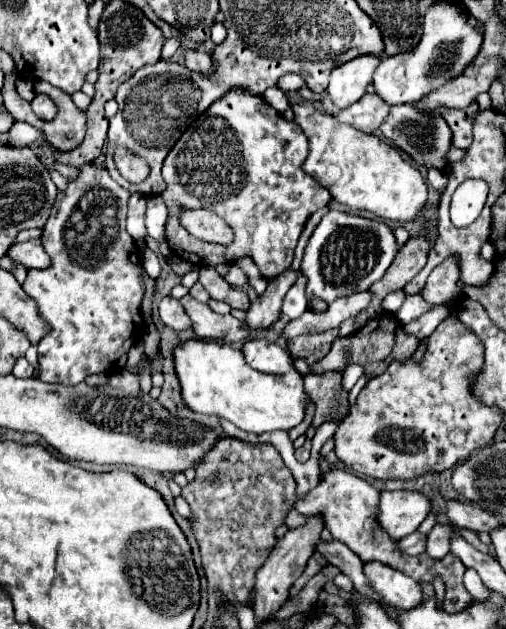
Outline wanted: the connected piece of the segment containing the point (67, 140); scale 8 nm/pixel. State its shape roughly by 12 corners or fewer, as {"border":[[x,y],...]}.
{"border":[[44,80],[36,92],[48,94],[58,114],[46,144],[74,150],[86,134],[86,112],[70,94]]}

